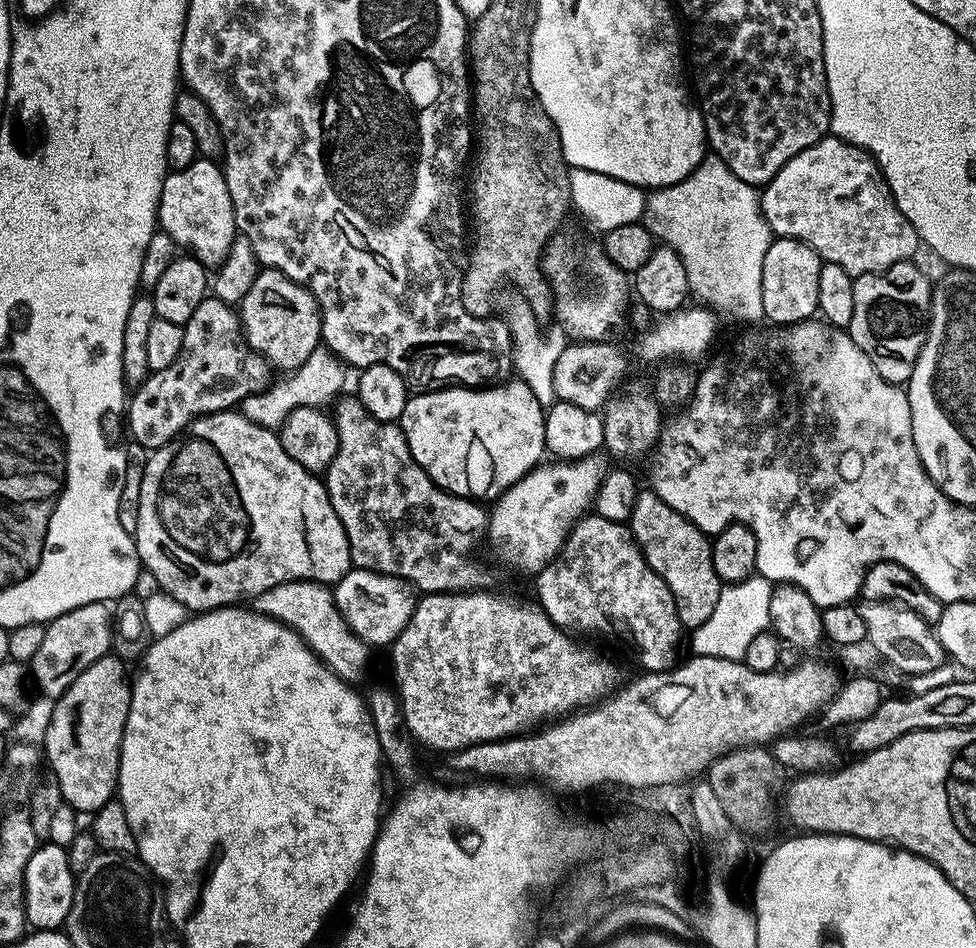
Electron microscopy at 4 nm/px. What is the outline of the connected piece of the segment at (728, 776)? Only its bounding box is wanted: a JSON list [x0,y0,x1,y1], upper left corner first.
[706,746,786,836]

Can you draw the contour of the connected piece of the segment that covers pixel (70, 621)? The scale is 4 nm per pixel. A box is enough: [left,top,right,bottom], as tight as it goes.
[30,602,114,698]

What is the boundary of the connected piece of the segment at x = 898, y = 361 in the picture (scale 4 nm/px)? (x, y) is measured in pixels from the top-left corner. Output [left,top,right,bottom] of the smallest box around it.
[848,260,933,385]

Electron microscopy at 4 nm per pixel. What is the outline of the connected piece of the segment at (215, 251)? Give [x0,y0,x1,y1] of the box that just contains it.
[158,158,238,270]

